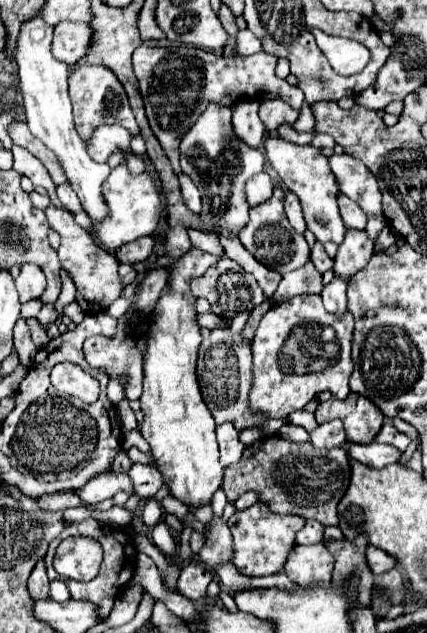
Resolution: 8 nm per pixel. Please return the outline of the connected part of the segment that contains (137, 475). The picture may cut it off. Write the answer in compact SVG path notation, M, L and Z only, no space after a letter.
M132 465L128 471L128 477L132 479L134 493L140 497L146 497L146 499L156 497L156 493L162 487L160 473L156 473L156 469L148 467L148 465Z

